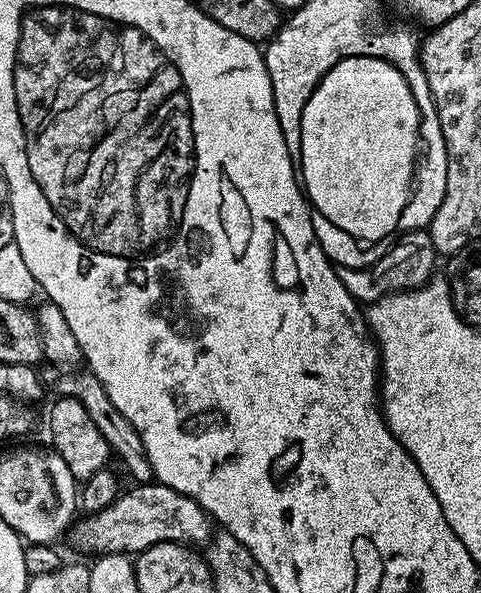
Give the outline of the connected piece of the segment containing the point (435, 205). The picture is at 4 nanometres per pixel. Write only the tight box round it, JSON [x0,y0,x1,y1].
[366,21,448,234]

